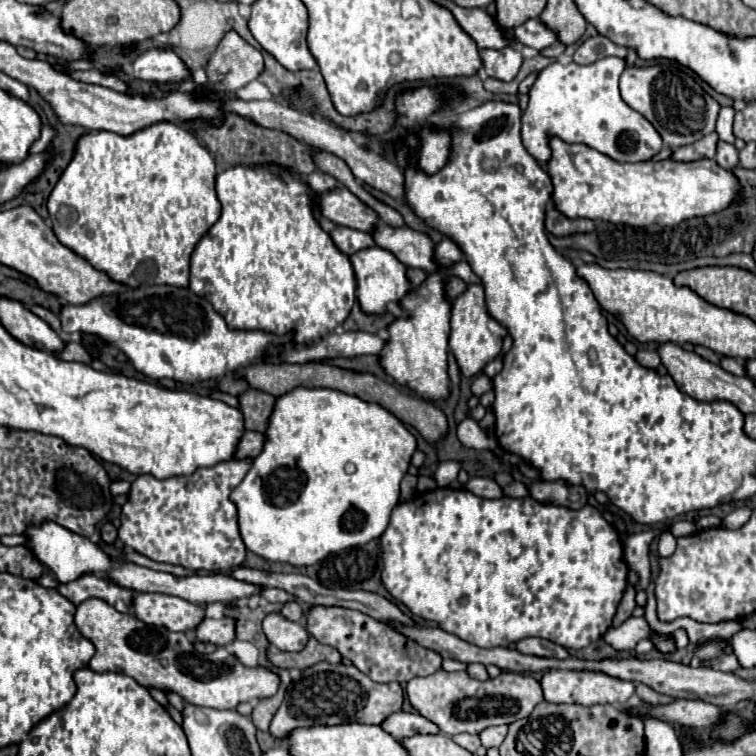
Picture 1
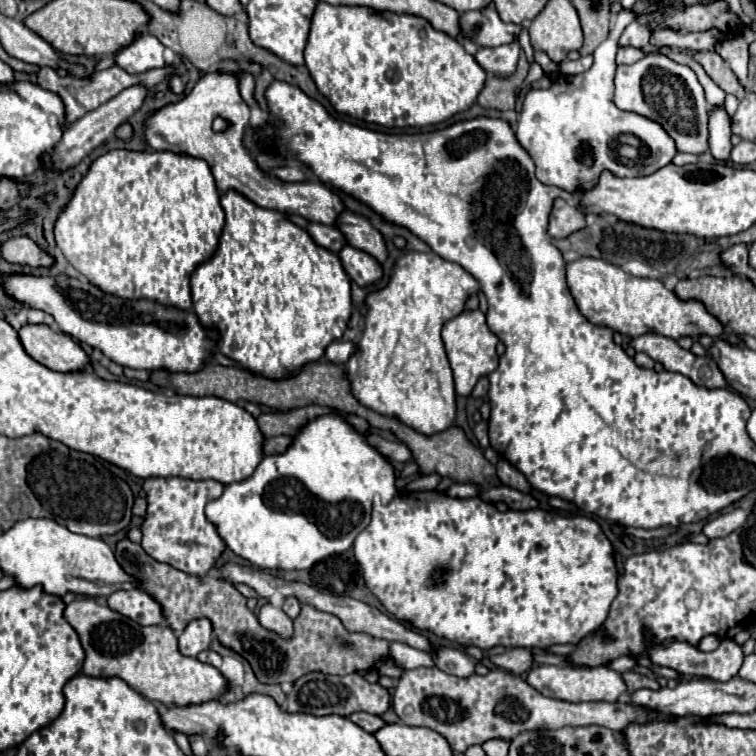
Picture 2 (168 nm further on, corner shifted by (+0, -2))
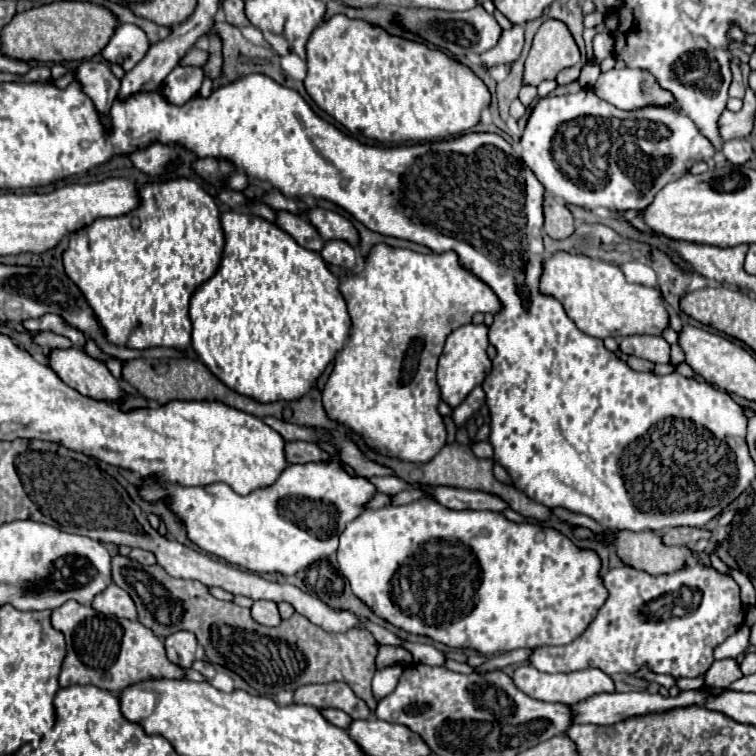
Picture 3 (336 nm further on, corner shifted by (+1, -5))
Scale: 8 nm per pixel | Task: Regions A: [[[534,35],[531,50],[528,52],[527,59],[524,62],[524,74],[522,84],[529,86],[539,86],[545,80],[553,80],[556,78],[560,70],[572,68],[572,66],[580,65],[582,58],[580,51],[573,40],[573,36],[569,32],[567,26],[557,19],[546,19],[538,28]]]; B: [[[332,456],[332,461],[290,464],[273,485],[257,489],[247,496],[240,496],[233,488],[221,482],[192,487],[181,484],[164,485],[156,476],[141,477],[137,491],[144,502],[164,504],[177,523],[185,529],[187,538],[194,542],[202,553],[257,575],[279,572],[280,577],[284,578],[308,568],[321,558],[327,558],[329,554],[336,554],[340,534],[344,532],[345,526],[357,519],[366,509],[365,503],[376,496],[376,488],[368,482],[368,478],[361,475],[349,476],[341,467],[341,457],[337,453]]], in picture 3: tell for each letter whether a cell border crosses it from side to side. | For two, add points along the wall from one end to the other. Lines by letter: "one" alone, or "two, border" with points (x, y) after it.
A: one
B: one

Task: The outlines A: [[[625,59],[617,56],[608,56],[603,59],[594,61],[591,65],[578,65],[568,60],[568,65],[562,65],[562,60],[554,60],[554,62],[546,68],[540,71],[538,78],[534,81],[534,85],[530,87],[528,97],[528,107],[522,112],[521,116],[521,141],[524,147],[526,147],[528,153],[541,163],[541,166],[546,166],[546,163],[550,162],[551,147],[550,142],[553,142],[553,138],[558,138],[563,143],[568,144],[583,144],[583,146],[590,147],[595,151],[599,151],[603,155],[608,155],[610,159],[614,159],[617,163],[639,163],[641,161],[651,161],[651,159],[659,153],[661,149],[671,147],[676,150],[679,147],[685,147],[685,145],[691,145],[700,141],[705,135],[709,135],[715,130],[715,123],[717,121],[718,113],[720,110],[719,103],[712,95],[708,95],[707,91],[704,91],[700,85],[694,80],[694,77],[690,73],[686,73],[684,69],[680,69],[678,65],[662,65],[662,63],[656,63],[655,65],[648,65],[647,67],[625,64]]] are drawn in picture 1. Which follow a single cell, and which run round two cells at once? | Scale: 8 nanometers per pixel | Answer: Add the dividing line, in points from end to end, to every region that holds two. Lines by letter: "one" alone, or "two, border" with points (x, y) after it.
A: two, border (627, 66), (619, 75), (619, 94), (630, 107), (639, 112), (653, 126), (664, 145)

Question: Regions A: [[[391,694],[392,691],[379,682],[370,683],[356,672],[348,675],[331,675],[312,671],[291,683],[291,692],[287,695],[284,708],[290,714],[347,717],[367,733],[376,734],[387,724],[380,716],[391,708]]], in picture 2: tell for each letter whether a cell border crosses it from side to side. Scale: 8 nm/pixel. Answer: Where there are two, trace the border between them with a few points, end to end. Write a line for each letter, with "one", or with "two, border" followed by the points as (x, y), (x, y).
A: two, border (379, 716), (359, 711), (354, 712), (350, 717)

